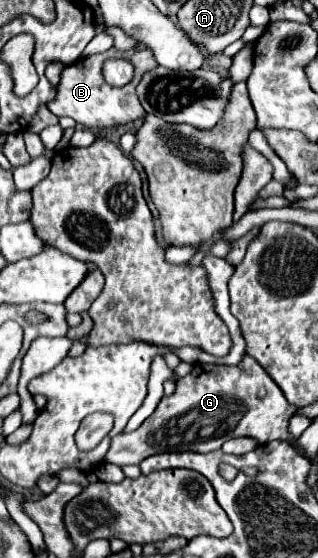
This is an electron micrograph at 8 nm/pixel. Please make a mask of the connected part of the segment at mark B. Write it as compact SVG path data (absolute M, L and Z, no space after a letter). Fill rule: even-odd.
M109 50L103 54L95 54L89 58L81 58L73 64L69 64L63 72L61 72L61 82L57 86L57 98L47 104L47 108L55 114L55 116L69 116L73 118L77 124L85 126L85 128L109 128L109 126L119 126L119 124L127 124L137 120L139 116L143 116L143 106L139 104L139 98L135 96L135 84L139 84L139 76L143 76L143 72L147 68L155 68L155 60L151 60L151 52L135 52L135 50L127 50L127 52L117 52L117 50ZM109 58L125 58L133 64L135 72L133 72L133 80L121 88L111 86L105 82L103 78L103 62Z

